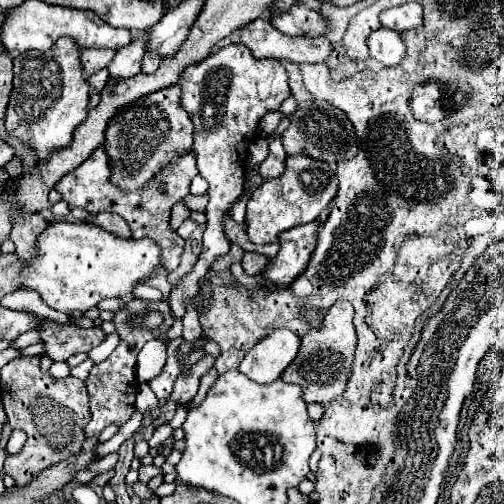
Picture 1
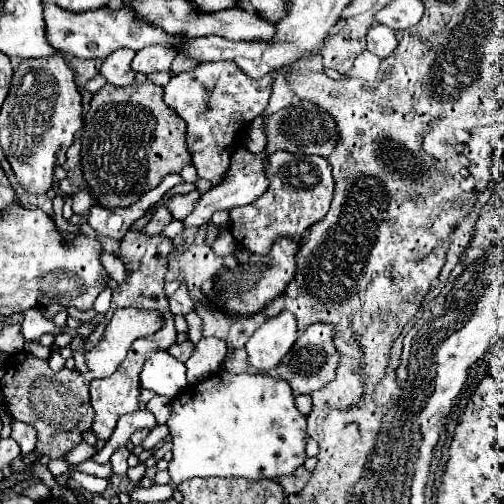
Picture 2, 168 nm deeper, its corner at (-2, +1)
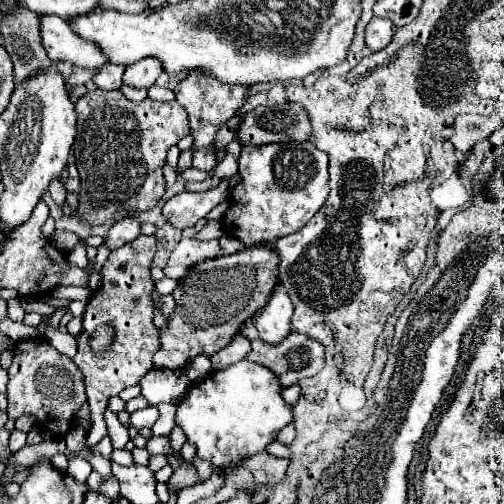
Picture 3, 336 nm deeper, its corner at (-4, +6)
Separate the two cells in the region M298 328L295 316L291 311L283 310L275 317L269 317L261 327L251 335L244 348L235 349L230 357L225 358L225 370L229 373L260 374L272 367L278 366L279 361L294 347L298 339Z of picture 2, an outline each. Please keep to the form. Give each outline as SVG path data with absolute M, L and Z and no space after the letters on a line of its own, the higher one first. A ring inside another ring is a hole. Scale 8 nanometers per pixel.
M290 310L267 318L245 344L249 364L262 372L278 366L294 347L298 334L297 322Z
M245 348L235 349L230 357L225 358L225 370L229 373L249 373L249 374L260 374L262 371L256 370L255 367L251 366L248 362L248 353Z

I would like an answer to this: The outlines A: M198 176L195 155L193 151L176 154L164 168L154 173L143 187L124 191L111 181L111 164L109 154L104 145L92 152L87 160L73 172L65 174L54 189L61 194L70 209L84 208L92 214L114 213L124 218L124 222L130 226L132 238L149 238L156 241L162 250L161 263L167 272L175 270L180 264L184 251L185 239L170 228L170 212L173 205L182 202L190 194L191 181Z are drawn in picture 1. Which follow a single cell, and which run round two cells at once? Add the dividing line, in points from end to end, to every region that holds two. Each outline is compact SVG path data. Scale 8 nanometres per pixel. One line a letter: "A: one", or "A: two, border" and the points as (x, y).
A: one

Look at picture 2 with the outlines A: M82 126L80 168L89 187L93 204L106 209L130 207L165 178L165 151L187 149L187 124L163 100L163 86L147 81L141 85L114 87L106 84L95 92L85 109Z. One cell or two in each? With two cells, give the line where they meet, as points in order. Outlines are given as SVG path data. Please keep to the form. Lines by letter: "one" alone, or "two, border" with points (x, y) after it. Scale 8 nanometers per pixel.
A: one

